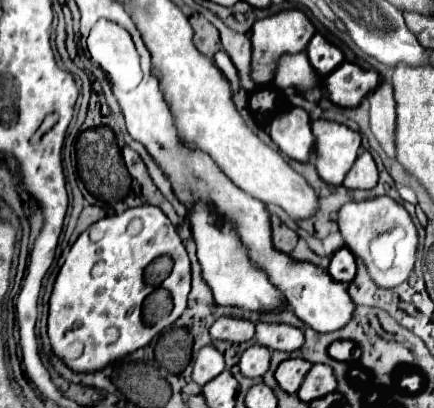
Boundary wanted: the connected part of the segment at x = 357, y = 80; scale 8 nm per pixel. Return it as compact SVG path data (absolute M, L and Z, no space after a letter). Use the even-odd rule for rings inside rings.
M340 63L338 69L322 79L322 89L328 99L338 107L358 107L360 101L372 87L380 83L380 75L374 71L364 71L354 63Z

